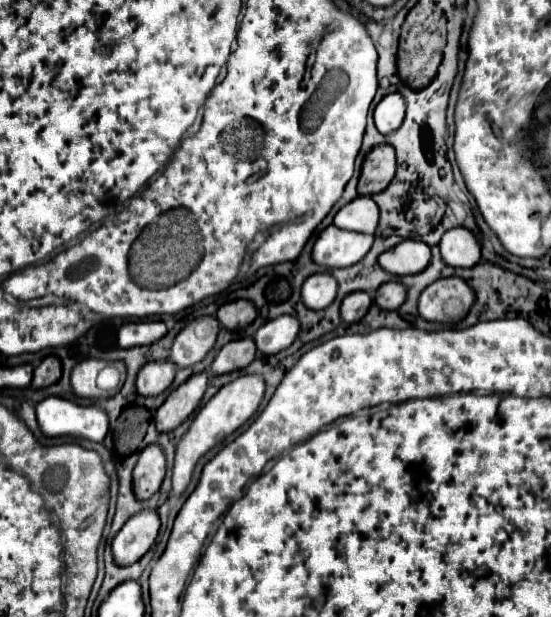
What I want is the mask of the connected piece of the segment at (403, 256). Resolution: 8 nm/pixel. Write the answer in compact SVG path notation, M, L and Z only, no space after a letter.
M404 240L378 258L380 266L392 274L416 274L430 262L430 246L422 240Z

